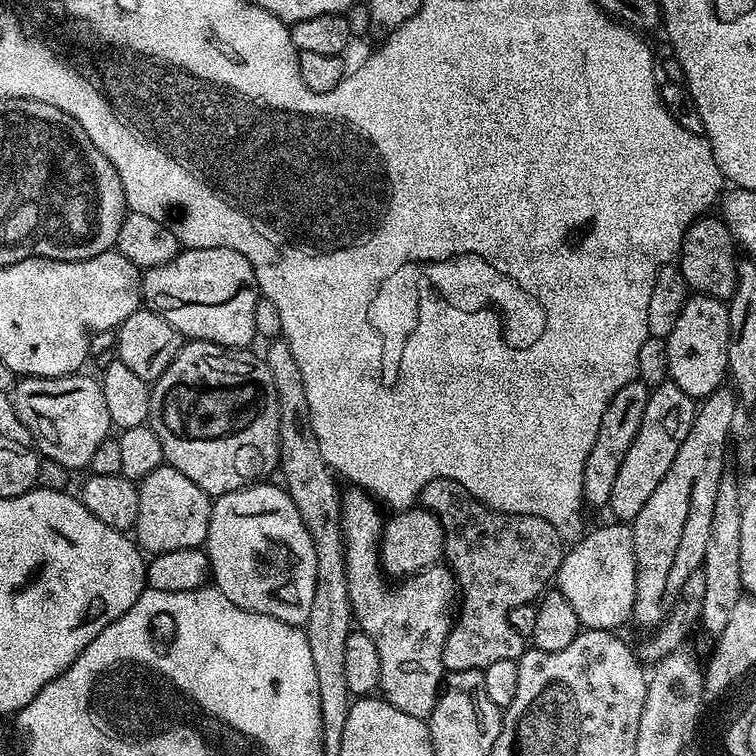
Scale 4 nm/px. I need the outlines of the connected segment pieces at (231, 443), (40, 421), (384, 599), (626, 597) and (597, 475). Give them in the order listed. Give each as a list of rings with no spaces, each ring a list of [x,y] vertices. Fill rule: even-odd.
[[[189,339],[151,389],[148,418],[154,434],[158,434],[162,442],[167,467],[186,474],[186,478],[209,497],[251,488],[277,471],[280,463],[278,398],[274,394],[274,378],[270,378],[263,355],[256,353],[255,356],[252,350],[223,348],[209,340]]]
[[[73,374],[70,376],[26,376],[17,379],[10,399],[20,421],[30,430],[33,442],[41,457],[48,457],[61,463],[69,470],[87,469],[94,458],[94,452],[102,442],[109,439],[114,425],[110,418],[110,410],[106,410],[106,398],[102,394],[102,386],[94,375]]]
[[[352,486],[340,497],[340,525],[344,531],[346,582],[350,590],[350,606],[359,631],[364,632],[378,646],[378,660],[382,662],[379,691],[402,714],[427,721],[432,715],[446,675],[442,654],[448,632],[454,619],[454,605],[458,600],[456,578],[447,566],[433,566],[409,576],[397,588],[388,588],[389,581],[380,566],[380,533],[384,531],[385,517],[380,517],[381,505],[367,492]]]
[[[611,522],[601,528],[585,531],[565,551],[564,561],[554,577],[555,587],[574,606],[578,622],[585,629],[610,632],[629,623],[636,593],[636,555],[631,527],[624,522]]]
[[[637,378],[610,398],[610,406],[606,406],[606,414],[602,414],[602,426],[598,426],[598,438],[590,450],[590,458],[586,458],[586,470],[582,474],[584,499],[589,505],[607,505],[610,490],[614,490],[614,478],[618,478],[618,466],[622,466],[622,458],[626,458],[626,450],[630,450],[634,434],[638,434],[638,426],[642,426],[649,391],[647,385]]]

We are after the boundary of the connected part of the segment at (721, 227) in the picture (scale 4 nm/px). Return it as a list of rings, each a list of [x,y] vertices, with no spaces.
[[[705,214],[698,217],[686,230],[680,243],[678,267],[682,278],[686,278],[693,293],[727,302],[731,300],[736,289],[738,245],[725,220],[719,215],[712,215]]]

